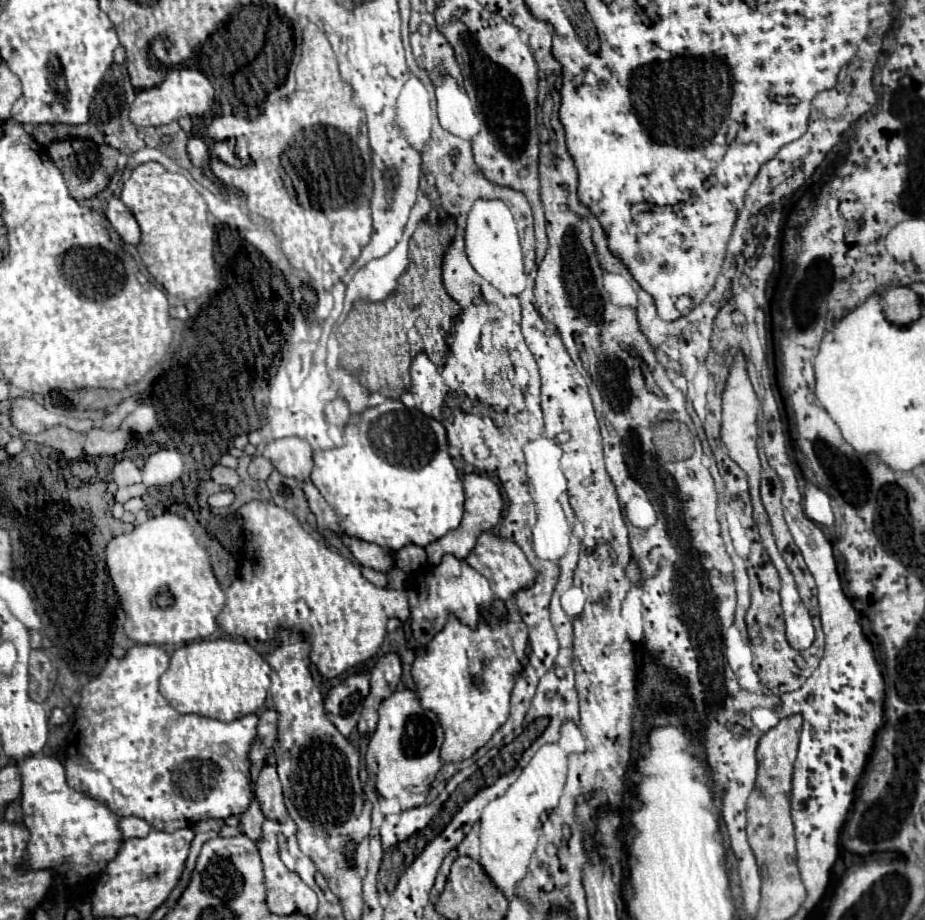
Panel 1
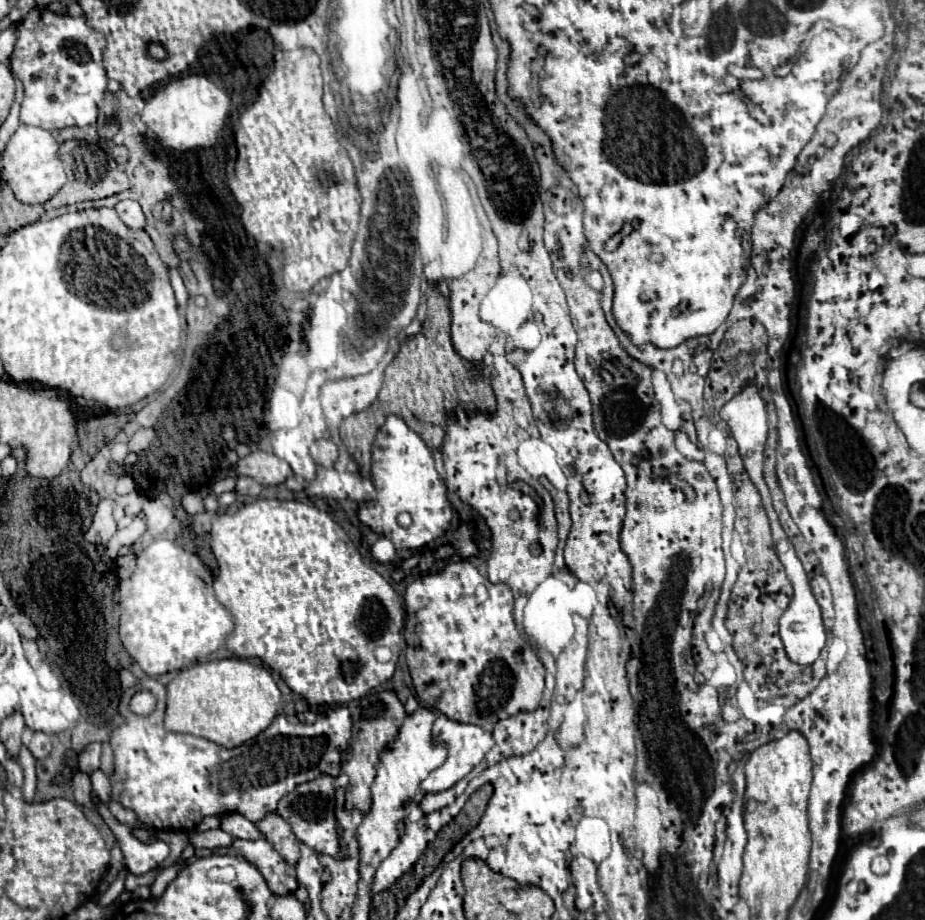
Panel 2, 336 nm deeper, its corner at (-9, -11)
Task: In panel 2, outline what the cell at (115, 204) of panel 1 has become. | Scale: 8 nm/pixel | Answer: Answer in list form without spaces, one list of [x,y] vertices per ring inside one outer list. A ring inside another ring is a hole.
[[[123,199],[115,205],[115,211],[119,213],[119,217],[123,219],[123,223],[129,229],[143,229],[145,227],[145,215],[141,211],[141,205],[133,199]]]

